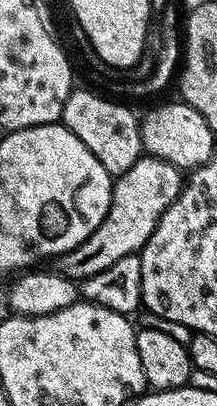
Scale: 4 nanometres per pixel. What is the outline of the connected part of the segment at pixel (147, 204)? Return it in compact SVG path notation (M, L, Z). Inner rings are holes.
M141 154L140 159L126 169L126 173L115 176L110 209L102 225L98 225L98 229L94 229L82 245L70 249L65 255L55 256L55 270L71 279L83 281L94 277L94 273L102 273L102 269L110 269L114 261L122 261L122 257L140 252L146 241L150 241L150 233L154 233L162 213L174 205L178 193L184 188L184 181L181 168L170 165L170 161Z

